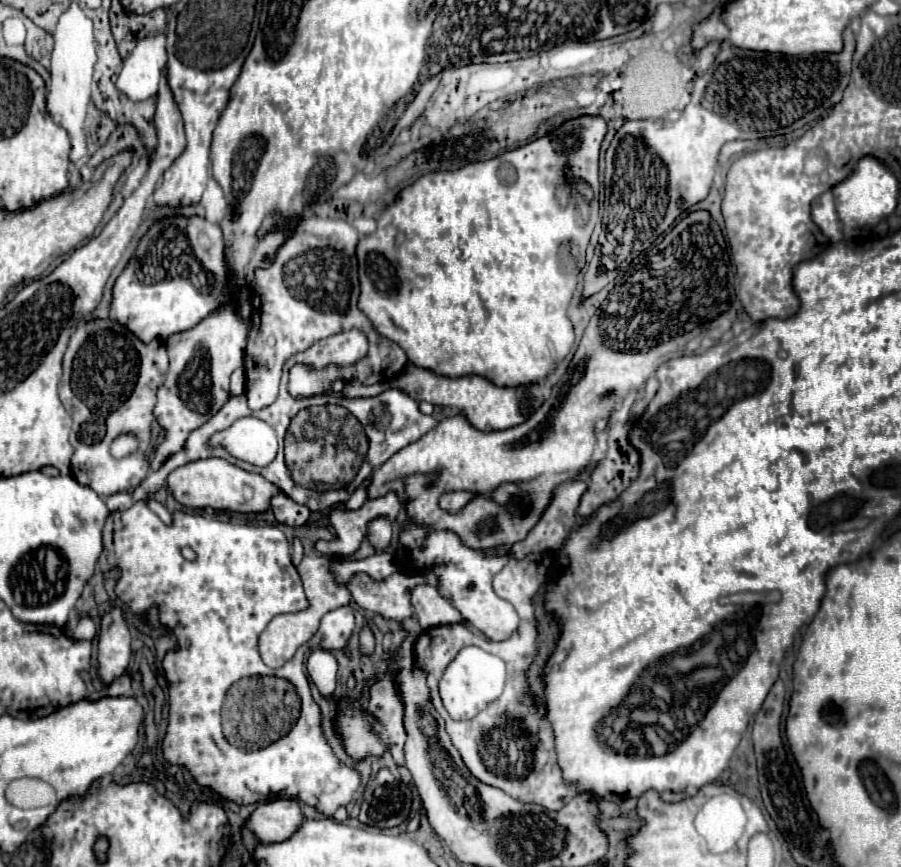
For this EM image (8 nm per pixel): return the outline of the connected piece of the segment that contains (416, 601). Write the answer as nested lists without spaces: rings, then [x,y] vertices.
[[[416,585],[412,591],[412,607],[416,611],[422,629],[438,627],[452,621],[462,621],[462,615],[452,607],[450,601],[438,595],[432,585]]]

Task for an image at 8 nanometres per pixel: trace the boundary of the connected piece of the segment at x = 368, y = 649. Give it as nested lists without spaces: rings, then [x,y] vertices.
[[[364,625],[362,629],[360,629],[360,651],[362,653],[366,653],[366,655],[370,655],[372,651],[374,651],[374,635],[372,635],[372,631],[370,631],[370,627],[368,625]]]

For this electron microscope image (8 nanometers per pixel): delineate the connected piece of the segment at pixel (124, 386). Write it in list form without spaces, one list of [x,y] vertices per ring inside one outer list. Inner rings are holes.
[[[92,319],[82,321],[70,337],[68,349],[64,353],[64,373],[58,385],[60,401],[64,409],[72,415],[72,431],[70,431],[70,445],[74,447],[72,455],[72,477],[86,487],[92,487],[100,497],[108,497],[120,491],[132,491],[140,485],[140,481],[148,475],[150,465],[146,459],[146,449],[150,445],[150,423],[154,421],[152,409],[156,403],[156,391],[164,381],[164,373],[168,369],[168,355],[166,347],[160,339],[150,343],[142,343],[130,329],[112,321],[112,319]],[[134,357],[138,357],[138,379],[132,391],[132,367]],[[122,433],[134,433],[138,437],[138,449],[122,459],[114,459],[110,455],[110,445]]]

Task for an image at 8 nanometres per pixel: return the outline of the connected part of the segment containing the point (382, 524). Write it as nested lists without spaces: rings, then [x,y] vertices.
[[[376,517],[368,523],[368,539],[374,547],[388,547],[392,539],[392,523],[386,517]]]

